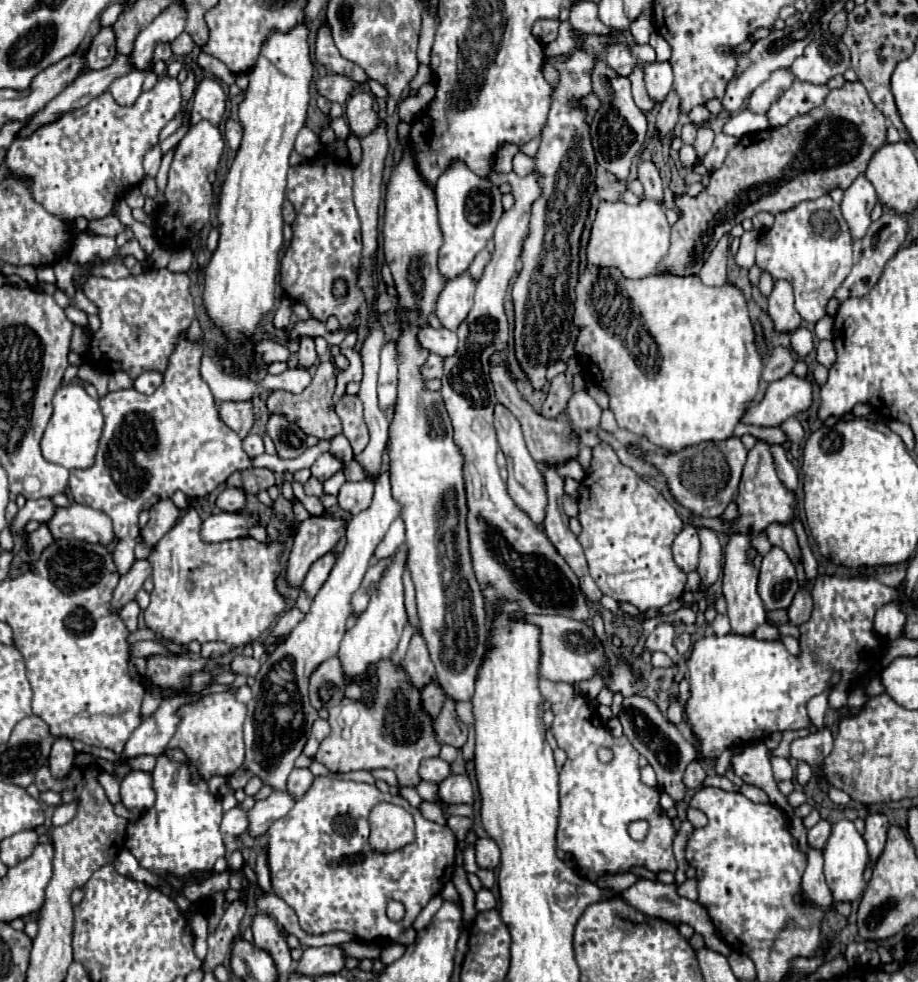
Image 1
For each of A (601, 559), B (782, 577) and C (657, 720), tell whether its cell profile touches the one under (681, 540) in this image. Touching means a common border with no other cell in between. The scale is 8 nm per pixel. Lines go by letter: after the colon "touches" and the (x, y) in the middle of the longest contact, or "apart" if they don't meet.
A: touches (672, 553)
B: apart
C: apart

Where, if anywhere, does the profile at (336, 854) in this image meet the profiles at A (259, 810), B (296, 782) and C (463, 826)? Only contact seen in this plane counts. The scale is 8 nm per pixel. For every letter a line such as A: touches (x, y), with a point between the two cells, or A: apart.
A: touches (277, 820)
B: touches (306, 791)
C: touches (453, 833)

